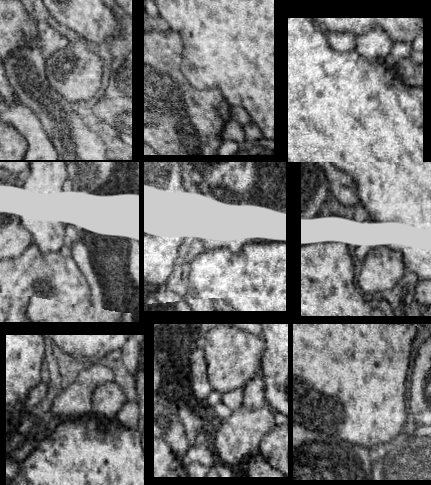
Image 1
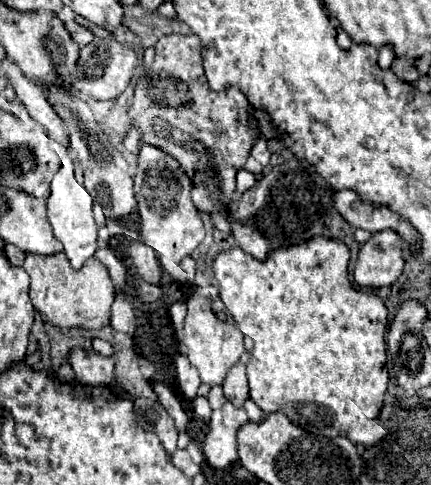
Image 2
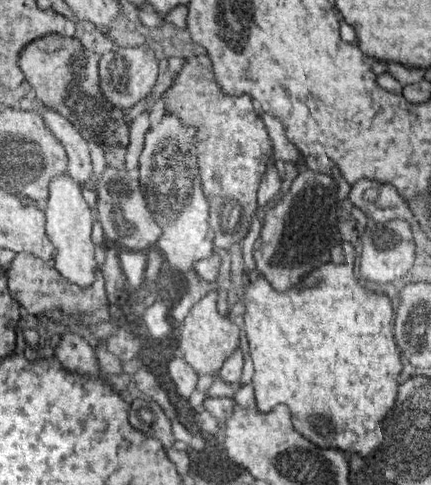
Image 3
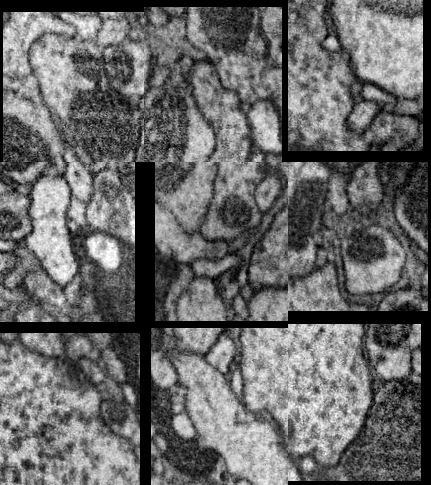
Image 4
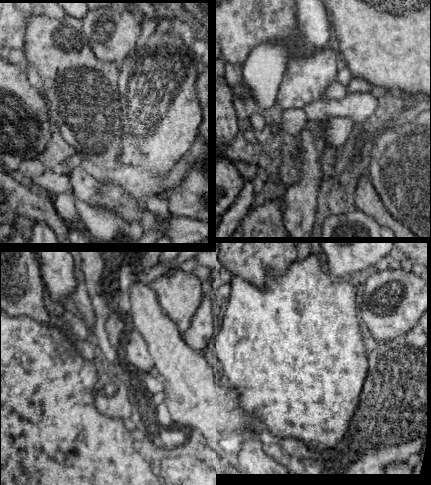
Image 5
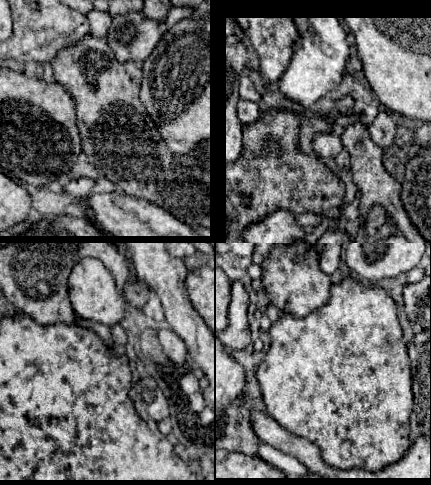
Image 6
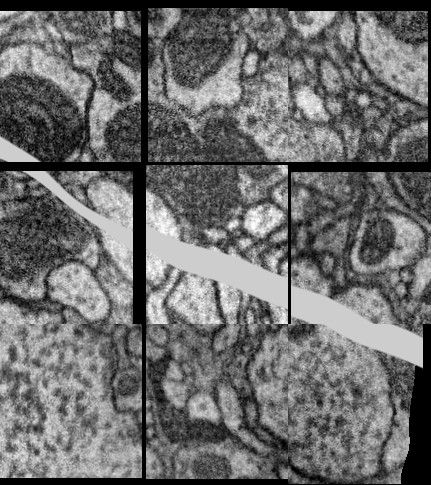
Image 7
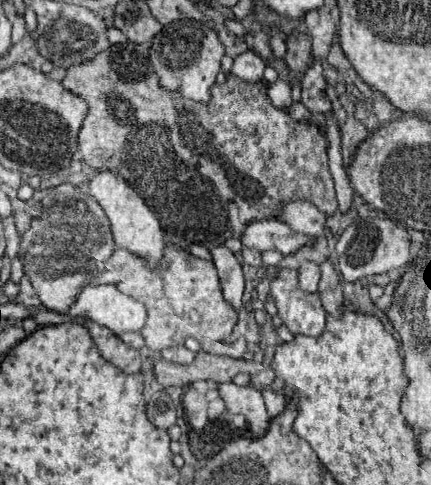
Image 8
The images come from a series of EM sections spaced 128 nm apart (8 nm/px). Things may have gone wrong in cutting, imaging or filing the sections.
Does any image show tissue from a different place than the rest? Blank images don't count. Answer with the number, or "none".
none

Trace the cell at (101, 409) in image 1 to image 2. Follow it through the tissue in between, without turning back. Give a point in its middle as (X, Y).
(92, 369)

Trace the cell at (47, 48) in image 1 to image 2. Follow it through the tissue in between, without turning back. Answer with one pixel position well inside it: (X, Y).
(80, 36)

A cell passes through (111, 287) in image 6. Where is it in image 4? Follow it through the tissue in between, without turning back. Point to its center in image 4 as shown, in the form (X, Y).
(52, 243)

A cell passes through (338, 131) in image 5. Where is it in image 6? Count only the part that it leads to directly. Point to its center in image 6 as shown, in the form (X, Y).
(384, 130)

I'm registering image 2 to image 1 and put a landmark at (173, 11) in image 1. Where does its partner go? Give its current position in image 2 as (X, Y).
(193, 20)

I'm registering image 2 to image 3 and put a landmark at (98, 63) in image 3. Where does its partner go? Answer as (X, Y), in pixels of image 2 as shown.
(88, 45)

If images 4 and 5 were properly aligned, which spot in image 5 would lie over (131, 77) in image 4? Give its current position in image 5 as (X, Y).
(107, 46)

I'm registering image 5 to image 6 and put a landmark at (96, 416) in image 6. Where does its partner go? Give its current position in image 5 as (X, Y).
(58, 406)

